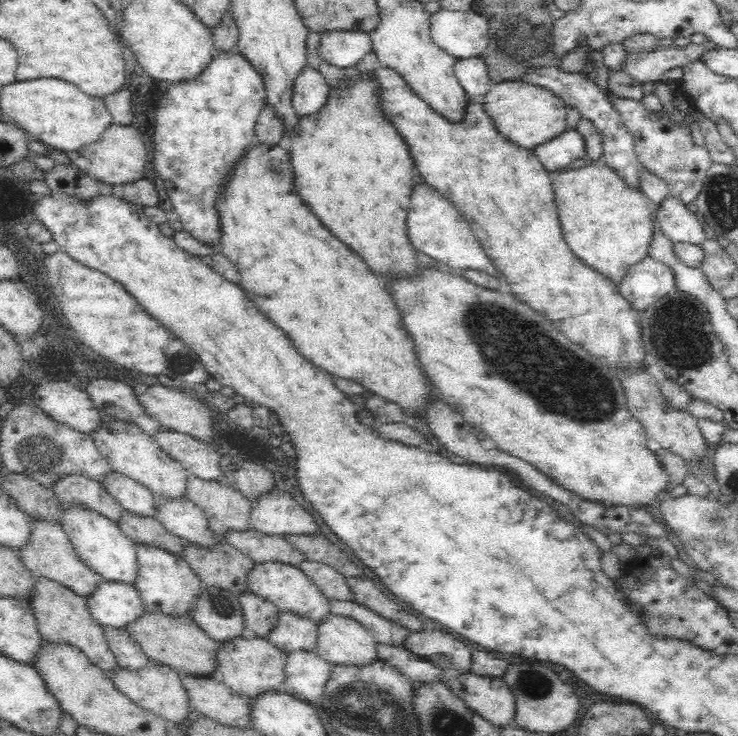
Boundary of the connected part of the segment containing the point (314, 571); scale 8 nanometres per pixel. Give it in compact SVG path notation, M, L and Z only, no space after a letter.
M306 559L297 564L297 567L318 587L318 590L326 598L352 601L352 591L345 581L345 576L335 568Z

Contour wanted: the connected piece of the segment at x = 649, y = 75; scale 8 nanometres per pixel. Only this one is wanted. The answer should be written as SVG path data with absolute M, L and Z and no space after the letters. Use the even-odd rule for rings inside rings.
M706 40L702 44L689 43L684 47L677 47L672 44L671 46L656 48L650 52L629 53L625 71L641 84L648 81L658 82L668 70L700 61L700 56L704 52L710 52L717 47L718 44Z

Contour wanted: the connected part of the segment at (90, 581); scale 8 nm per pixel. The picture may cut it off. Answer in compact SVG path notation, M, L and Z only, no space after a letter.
M30 518L27 541L18 548L17 553L22 564L34 577L40 575L58 581L83 597L87 597L101 579L98 573L78 557L74 545L59 522Z

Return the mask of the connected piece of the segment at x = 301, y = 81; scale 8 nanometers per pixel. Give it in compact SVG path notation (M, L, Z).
M304 66L292 85L291 103L297 116L308 116L322 108L330 87L317 69Z

